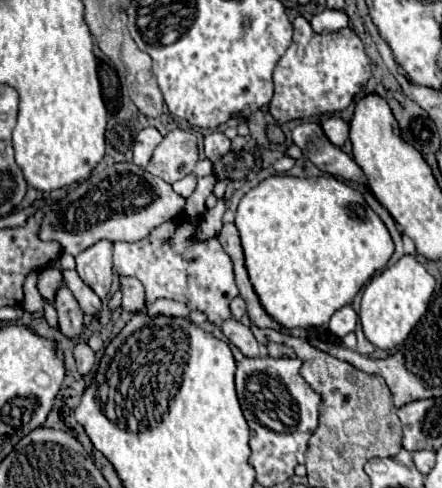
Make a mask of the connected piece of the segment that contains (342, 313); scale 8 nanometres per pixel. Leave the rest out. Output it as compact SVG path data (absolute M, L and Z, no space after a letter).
M345 305L333 313L329 321L329 331L339 339L343 339L347 333L355 331L355 325L357 325L357 313L351 309L351 305Z

